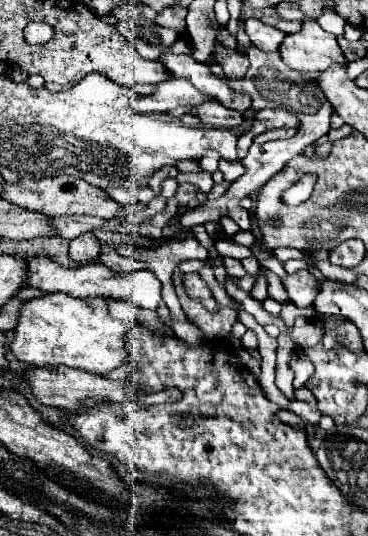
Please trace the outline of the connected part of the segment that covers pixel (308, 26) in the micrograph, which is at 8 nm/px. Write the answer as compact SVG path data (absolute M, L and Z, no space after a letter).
M305 19L299 33L287 35L279 53L285 65L313 81L317 81L331 63L347 65L335 35L323 31L315 19Z

